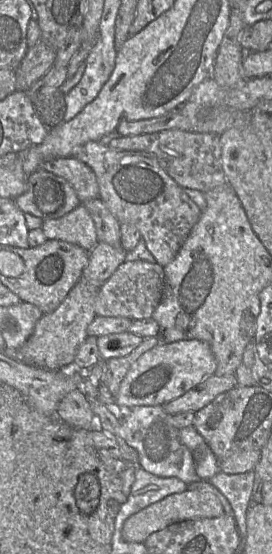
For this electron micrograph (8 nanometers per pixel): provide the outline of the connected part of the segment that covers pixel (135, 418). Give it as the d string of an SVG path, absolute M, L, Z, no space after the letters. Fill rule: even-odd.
M156 405L156 406L135 406L132 408L129 408L125 411L123 411L123 415L122 415L122 420L120 422L120 437L124 439L124 441L133 449L135 449L138 452L139 455L139 463L140 463L140 468L150 472L151 474L160 476L160 477L175 477L178 478L179 480L183 481L184 483L191 485L192 483L198 482L198 481L206 481L206 480L201 480L195 470L195 463L194 463L194 459L193 459L193 455L192 452L186 447L184 446L179 438L179 432L180 430L178 428L176 428L173 424L172 424L172 418L173 416L168 414L165 411L165 408L163 405Z

